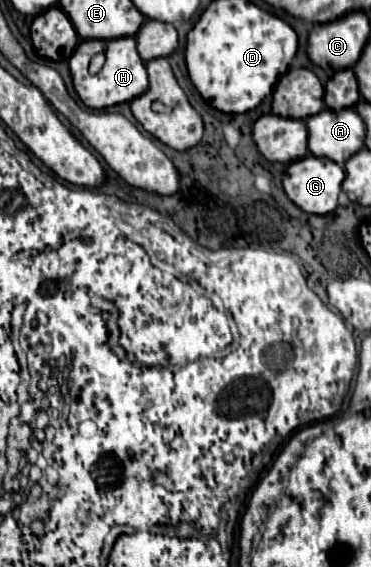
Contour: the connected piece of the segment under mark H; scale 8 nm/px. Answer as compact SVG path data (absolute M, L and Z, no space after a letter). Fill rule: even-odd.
M131 36L121 38L121 40L83 40L83 42L79 42L69 66L71 66L75 90L77 90L79 98L83 100L83 104L89 108L109 108L109 106L115 106L121 102L131 102L133 98L141 96L149 88L145 60L141 60L141 56L137 52L137 42ZM97 52L103 52L107 56L107 62L99 74L91 76L89 60Z

